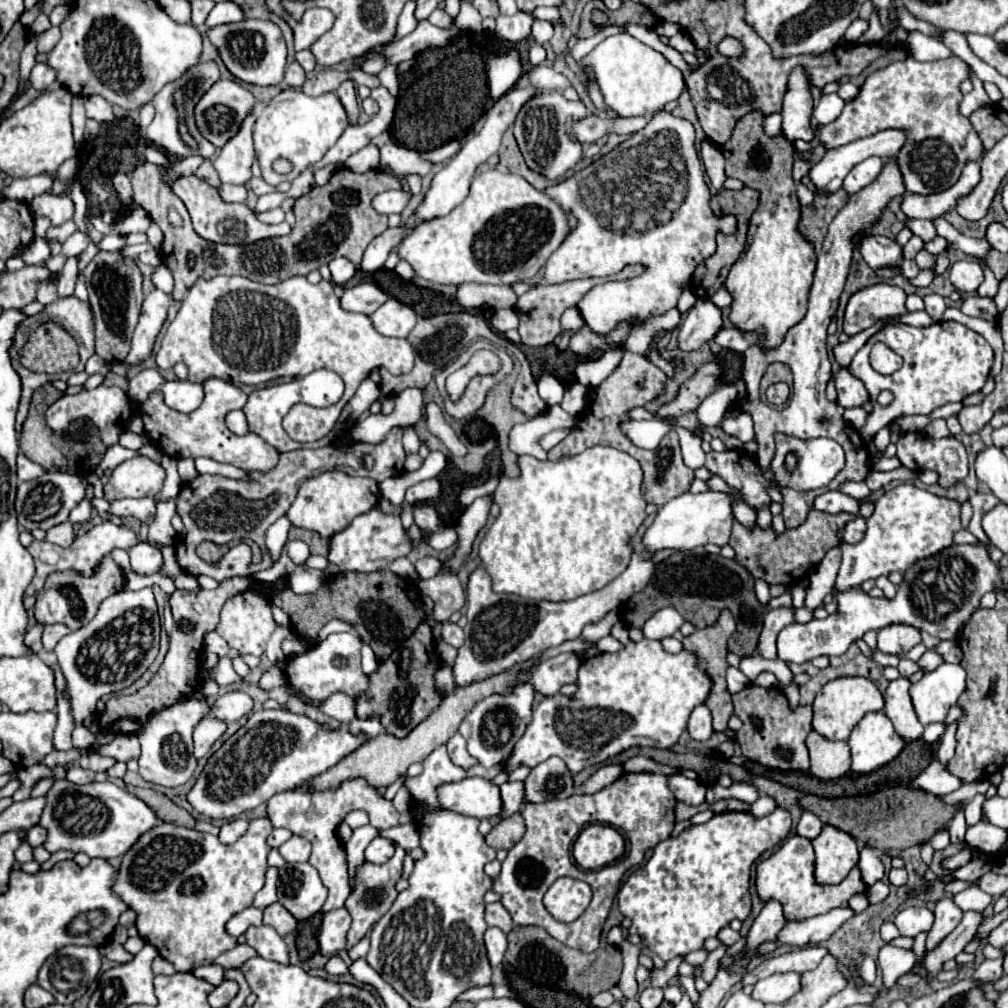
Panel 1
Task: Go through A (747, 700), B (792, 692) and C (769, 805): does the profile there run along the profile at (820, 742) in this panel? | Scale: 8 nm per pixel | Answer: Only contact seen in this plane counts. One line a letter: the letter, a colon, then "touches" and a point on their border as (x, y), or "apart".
A: touches (808, 750)
B: apart
C: apart

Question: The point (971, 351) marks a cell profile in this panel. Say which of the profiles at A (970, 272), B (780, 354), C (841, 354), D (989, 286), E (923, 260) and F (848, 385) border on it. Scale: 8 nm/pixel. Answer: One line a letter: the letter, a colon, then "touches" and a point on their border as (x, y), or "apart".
A: apart
B: touches (862, 436)
C: touches (864, 343)
D: apart
E: apart
F: touches (860, 381)

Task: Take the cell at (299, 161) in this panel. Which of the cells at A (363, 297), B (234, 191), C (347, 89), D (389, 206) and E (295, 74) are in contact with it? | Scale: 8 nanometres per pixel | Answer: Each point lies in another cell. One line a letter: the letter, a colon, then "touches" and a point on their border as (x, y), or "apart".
A: apart
B: apart
C: touches (343, 107)
D: apart
E: touches (294, 87)

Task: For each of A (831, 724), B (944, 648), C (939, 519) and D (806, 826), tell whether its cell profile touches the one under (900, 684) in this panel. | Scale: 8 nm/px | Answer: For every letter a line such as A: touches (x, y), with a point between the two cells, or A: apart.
A: touches (883, 701)
B: apart
C: apart
D: apart

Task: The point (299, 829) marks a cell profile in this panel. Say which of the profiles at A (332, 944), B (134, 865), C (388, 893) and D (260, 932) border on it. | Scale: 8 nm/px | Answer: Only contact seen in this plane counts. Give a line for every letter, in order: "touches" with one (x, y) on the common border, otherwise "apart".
A: touches (334, 908)
B: touches (270, 822)
C: touches (348, 896)
D: apart

